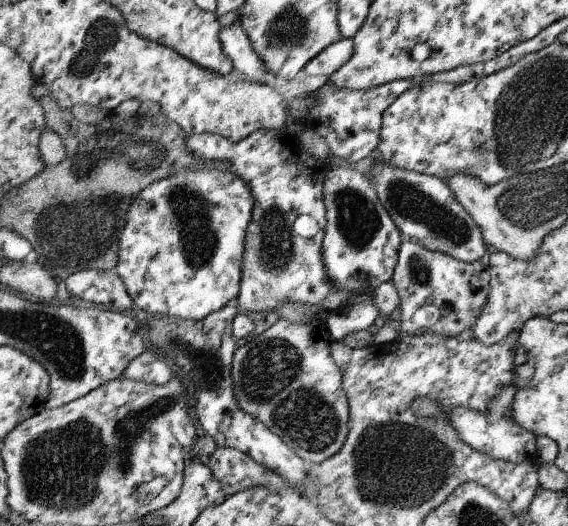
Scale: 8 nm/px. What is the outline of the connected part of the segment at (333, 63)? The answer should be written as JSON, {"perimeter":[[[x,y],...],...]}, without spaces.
{"perimeter":[[[342,37],[341,41],[329,45],[315,57],[304,69],[309,75],[331,76],[337,69],[343,67],[355,55],[353,38]]]}

